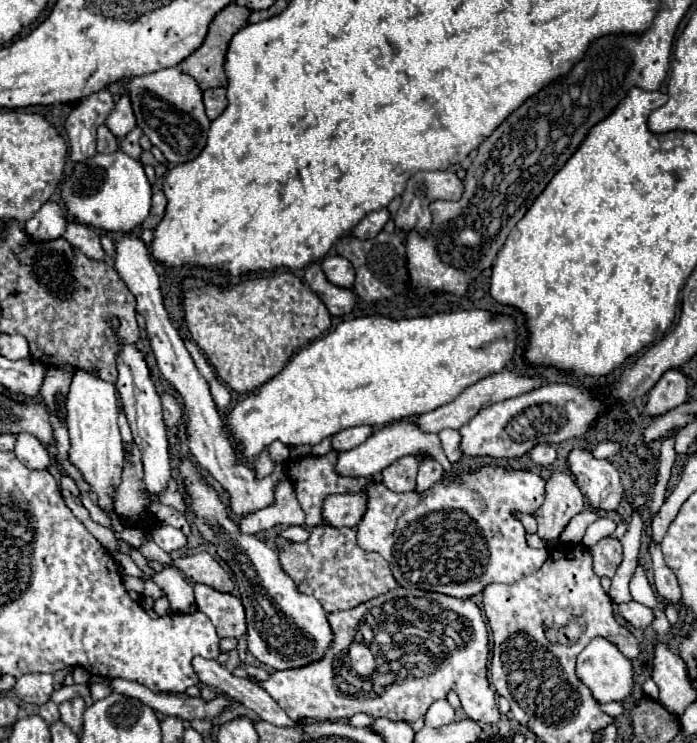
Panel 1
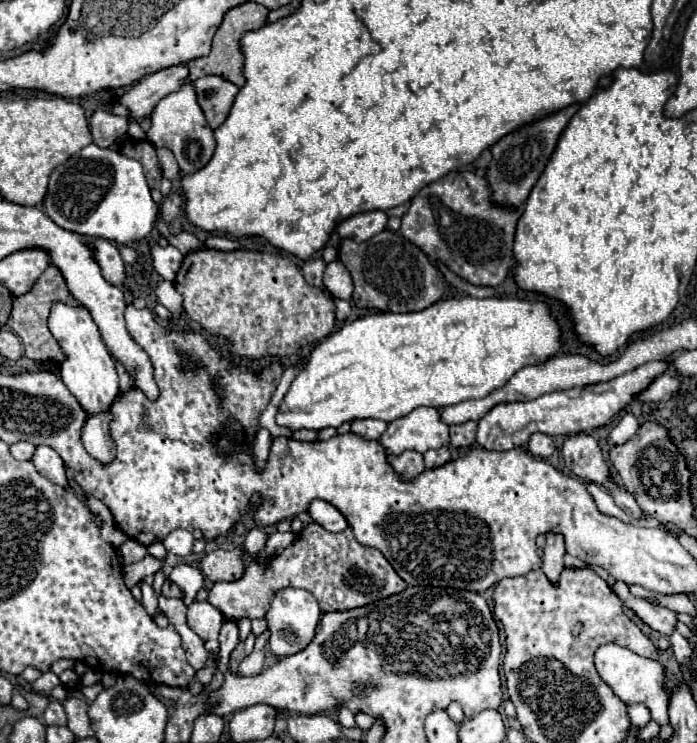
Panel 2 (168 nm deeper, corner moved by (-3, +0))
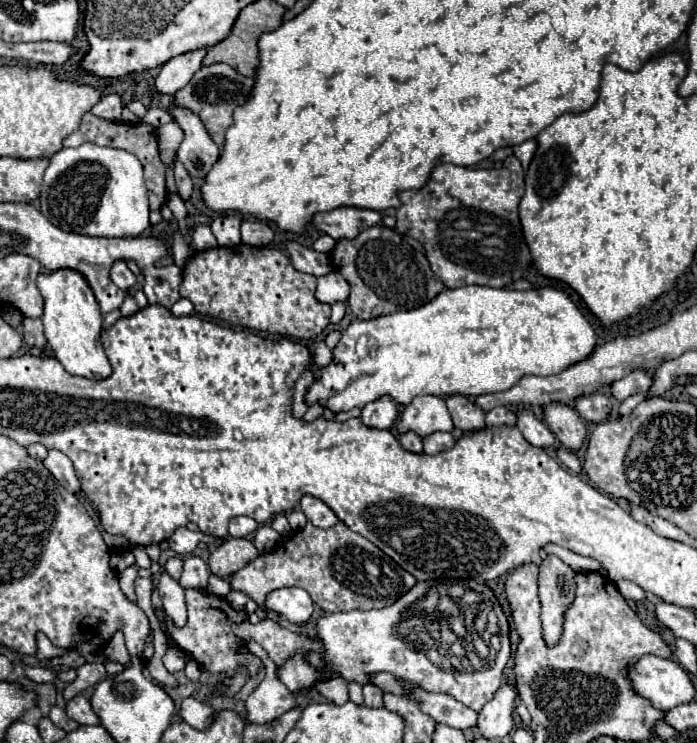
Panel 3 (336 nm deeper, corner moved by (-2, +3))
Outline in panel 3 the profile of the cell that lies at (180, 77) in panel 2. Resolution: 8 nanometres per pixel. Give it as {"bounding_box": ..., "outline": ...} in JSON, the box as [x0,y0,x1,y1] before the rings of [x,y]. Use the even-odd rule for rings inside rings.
{"bounding_box":[154,49,206,95],"outline":[[[196,49],[196,51],[178,55],[178,57],[170,59],[168,63],[164,63],[160,67],[160,73],[154,79],[156,93],[174,95],[184,85],[188,85],[192,75],[202,67],[200,63],[202,63],[204,55],[206,55],[206,49]]]}

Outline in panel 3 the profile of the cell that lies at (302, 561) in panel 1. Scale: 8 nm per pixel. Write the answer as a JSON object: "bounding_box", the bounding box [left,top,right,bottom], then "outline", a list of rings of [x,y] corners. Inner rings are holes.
{"bounding_box":[230,523,416,613],"outline":[[[306,523],[302,531],[282,543],[288,545],[280,545],[272,553],[258,555],[230,577],[232,591],[242,591],[264,611],[268,593],[282,587],[302,587],[322,611],[338,613],[388,607],[416,583],[408,571],[396,565],[366,537],[350,531],[344,523],[336,523],[330,529],[318,529],[312,523]]]}

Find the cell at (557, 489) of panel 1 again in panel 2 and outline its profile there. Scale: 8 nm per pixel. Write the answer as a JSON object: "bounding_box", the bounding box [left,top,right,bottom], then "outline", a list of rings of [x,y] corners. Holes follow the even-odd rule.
{"bounding_box":[543,534,565,584],"outline":[[[549,534],[547,544],[543,548],[543,572],[551,580],[551,584],[557,584],[557,580],[565,568],[563,556],[565,556],[565,542],[557,534]]]}

